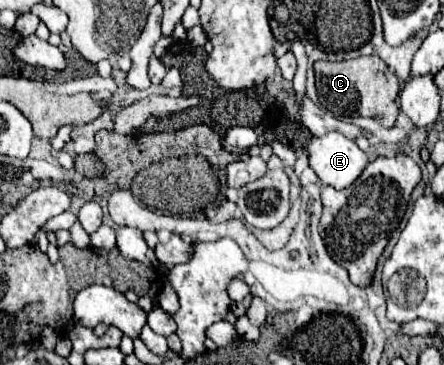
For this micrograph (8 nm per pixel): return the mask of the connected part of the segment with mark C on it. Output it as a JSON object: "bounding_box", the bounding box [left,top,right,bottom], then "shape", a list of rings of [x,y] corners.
{"bounding_box":[315,56,399,128],"shape":[[[359,56],[343,62],[315,62],[315,86],[319,94],[319,104],[337,116],[369,116],[381,126],[391,128],[399,114],[397,94],[399,80],[387,68],[379,56]]]}

